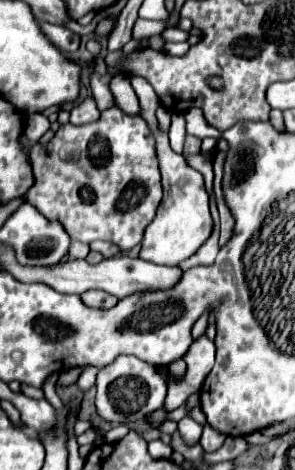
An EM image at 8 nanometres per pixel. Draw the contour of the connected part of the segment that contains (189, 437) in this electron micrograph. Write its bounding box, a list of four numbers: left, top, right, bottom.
[180,416,202,444]

